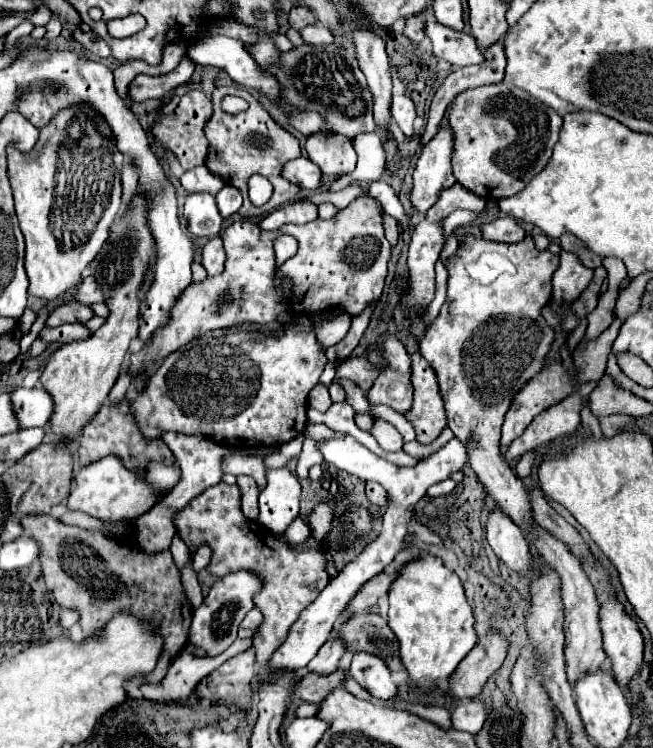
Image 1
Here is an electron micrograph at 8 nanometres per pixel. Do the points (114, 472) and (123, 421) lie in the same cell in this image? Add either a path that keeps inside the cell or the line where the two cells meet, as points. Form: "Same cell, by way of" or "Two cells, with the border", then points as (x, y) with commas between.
Two cells, with the border (88, 466), (100, 459), (106, 458), (108, 455), (115, 455), (118, 459), (121, 459), (122, 465), (129, 472), (133, 472), (134, 475), (141, 478)

